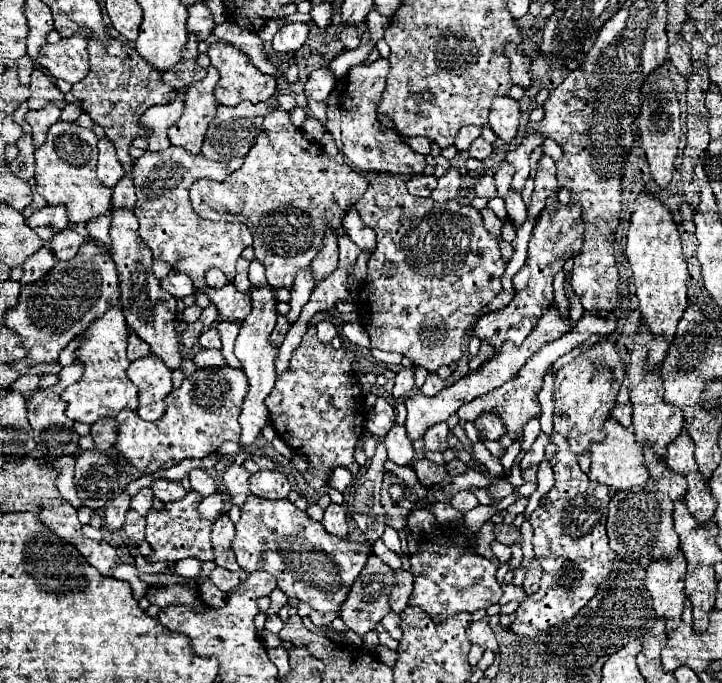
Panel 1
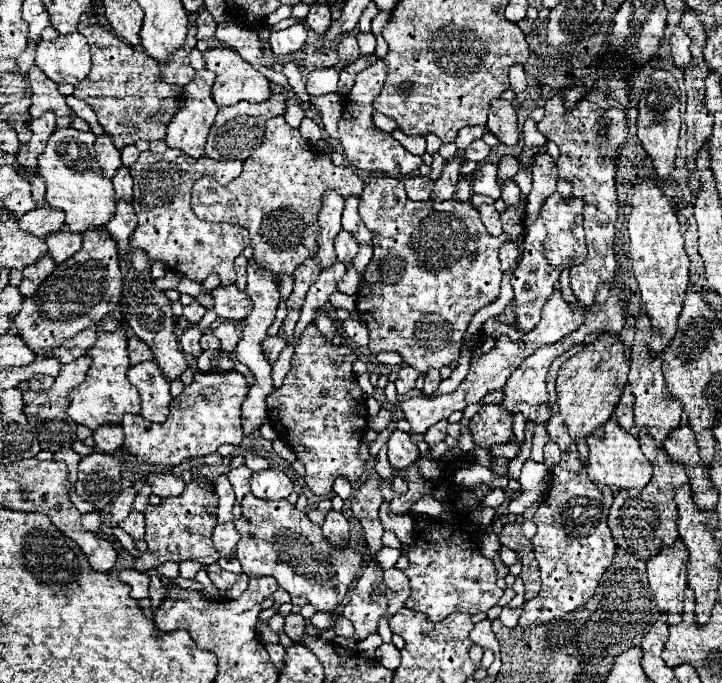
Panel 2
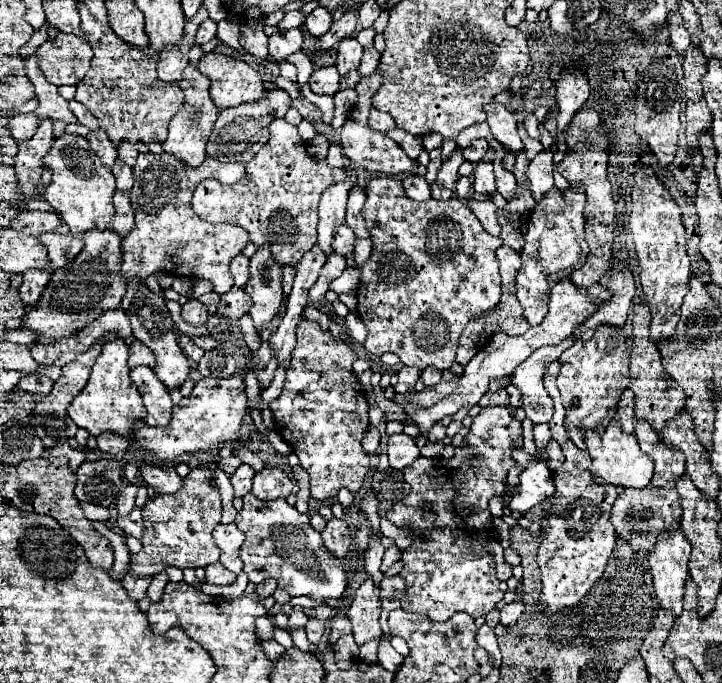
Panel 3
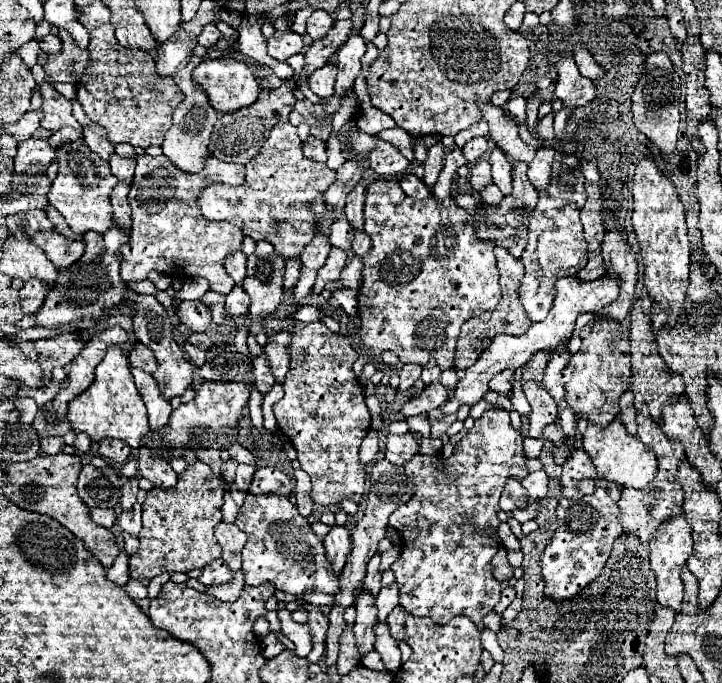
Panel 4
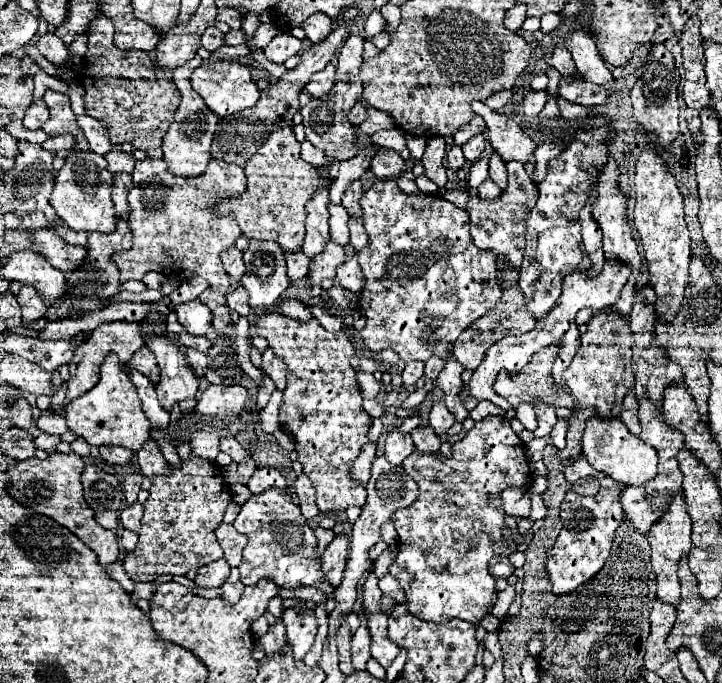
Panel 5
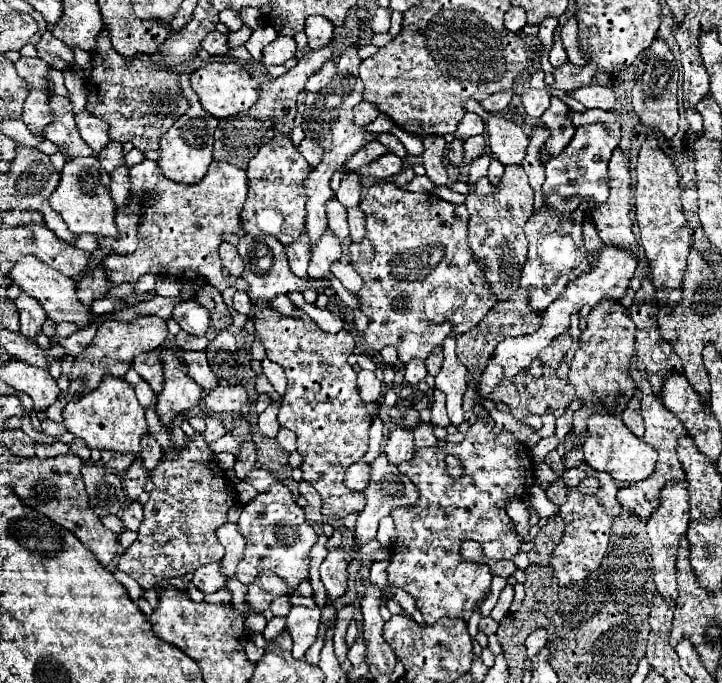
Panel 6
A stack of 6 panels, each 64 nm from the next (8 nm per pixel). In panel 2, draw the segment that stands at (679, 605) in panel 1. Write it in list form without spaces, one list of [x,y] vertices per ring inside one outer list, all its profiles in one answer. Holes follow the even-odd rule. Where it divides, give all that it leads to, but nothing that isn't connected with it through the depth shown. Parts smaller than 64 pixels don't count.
[[[678,538],[674,544],[666,546],[648,560],[646,572],[650,590],[656,596],[656,604],[662,612],[668,614],[670,626],[681,622],[686,590],[686,562],[688,548]]]

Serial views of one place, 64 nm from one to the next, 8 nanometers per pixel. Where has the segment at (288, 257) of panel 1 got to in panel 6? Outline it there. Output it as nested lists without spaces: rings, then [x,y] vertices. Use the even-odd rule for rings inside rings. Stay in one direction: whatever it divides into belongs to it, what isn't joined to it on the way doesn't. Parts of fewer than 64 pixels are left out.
[[[276,136],[258,150],[248,162],[248,198],[242,208],[242,226],[250,236],[276,236],[284,246],[292,244],[304,230],[306,220],[306,196],[304,180],[308,174],[308,162],[288,136]]]

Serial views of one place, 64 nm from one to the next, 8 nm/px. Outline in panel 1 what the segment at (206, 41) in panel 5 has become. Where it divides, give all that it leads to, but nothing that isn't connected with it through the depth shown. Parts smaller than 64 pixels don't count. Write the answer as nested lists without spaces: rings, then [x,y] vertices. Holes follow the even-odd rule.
[[[204,2],[188,8],[188,32],[196,34],[198,40],[206,40],[212,34],[214,26],[216,24],[212,20],[212,14]]]

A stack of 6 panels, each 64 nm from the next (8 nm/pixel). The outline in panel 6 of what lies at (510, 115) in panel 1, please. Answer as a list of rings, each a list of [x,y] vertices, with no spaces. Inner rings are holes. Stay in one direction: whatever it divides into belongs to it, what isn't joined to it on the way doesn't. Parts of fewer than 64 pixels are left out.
[[[466,100],[464,110],[466,112],[476,112],[486,120],[488,144],[490,144],[490,150],[492,150],[496,160],[500,160],[504,166],[520,164],[524,160],[530,140],[516,122],[484,112],[480,108],[480,104],[474,102],[474,100]]]

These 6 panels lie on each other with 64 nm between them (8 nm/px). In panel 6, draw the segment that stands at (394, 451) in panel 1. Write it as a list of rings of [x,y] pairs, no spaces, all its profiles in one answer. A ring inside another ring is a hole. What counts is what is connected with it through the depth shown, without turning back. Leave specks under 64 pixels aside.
[[[396,428],[388,442],[386,442],[386,456],[392,464],[400,464],[404,460],[412,460],[416,448],[414,448],[414,438],[410,430],[404,428]]]

